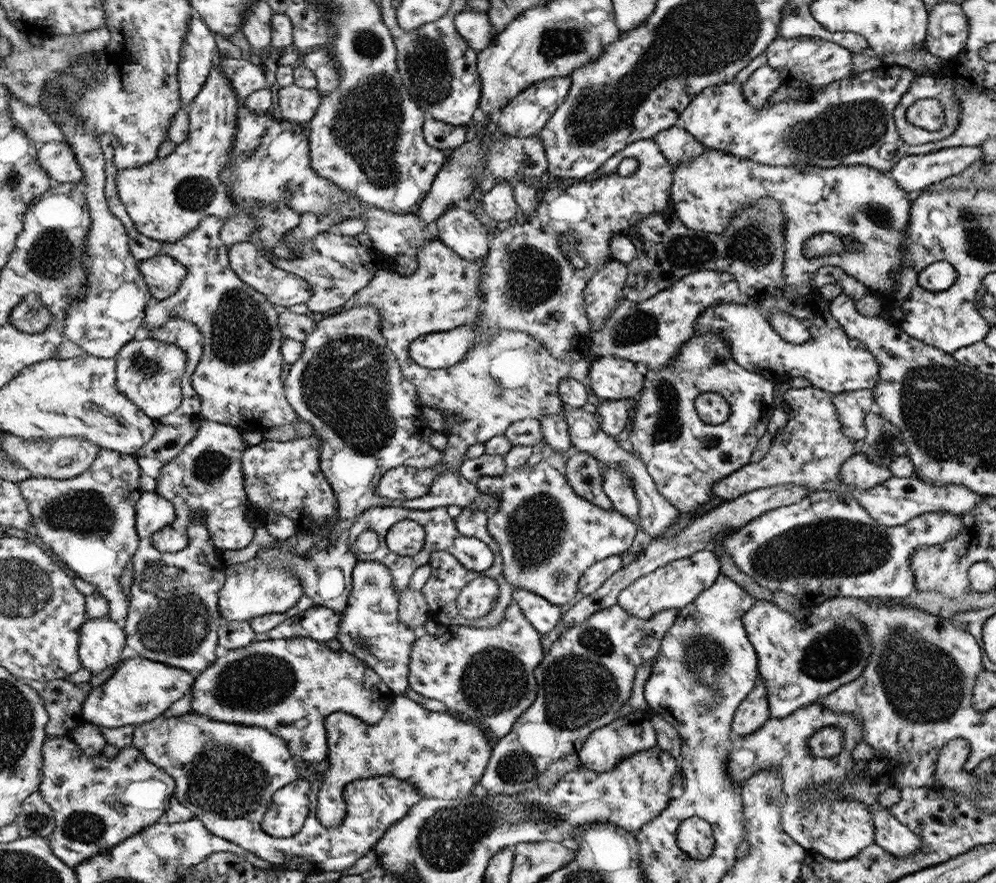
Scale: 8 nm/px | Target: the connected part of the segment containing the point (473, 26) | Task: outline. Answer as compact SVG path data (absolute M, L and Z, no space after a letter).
M465 10L457 14L455 23L458 35L478 54L492 46L498 36L486 13Z

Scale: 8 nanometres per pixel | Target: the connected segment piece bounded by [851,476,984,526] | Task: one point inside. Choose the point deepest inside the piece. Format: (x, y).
(895, 502)

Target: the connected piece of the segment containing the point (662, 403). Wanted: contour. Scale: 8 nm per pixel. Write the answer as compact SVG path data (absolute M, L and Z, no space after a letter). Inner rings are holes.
M708 332L693 336L686 341L684 348L673 360L673 365L660 370L648 370L645 374L644 393L636 397L637 408L633 416L631 433L625 434L623 441L632 451L638 453L641 461L654 480L661 496L664 496L676 509L688 514L704 510L706 500L710 502L717 495L714 486L737 473L750 463L750 455L760 438L768 430L768 415L775 404L775 385L754 371L746 370L733 358L732 347L720 332ZM702 393L720 393L729 401L729 420L714 426L706 423L696 409L696 400Z

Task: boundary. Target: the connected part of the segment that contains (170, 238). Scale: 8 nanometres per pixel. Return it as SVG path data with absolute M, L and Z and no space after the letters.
M217 49L209 77L201 92L193 98L186 141L176 145L174 151L162 159L156 158L146 166L122 168L117 172L117 193L125 203L125 209L137 230L155 241L176 242L208 216L225 222L241 212L222 176L233 154L240 100L220 62L222 54Z

